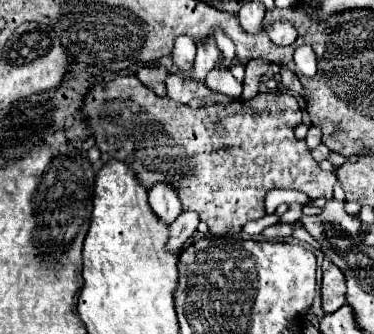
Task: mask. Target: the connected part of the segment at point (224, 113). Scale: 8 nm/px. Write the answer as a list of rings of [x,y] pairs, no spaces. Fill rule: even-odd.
[[[123,75],[107,85],[95,85],[85,99],[83,113],[89,119],[89,129],[101,149],[103,163],[111,159],[123,161],[147,191],[157,183],[171,185],[181,199],[183,211],[195,211],[213,235],[241,233],[245,223],[261,219],[265,215],[265,195],[271,189],[297,189],[313,199],[333,197],[335,173],[319,169],[307,143],[295,137],[293,127],[301,121],[301,109],[293,95],[259,93],[247,101],[233,99],[227,107],[209,105],[191,109],[169,97],[157,97],[137,75]],[[213,125],[225,127],[225,137],[215,133]]]

